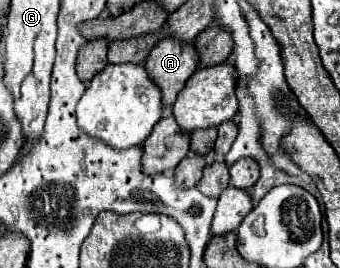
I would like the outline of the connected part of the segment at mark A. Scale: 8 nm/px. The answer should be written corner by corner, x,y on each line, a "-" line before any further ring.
162,37
156,47
150,51
148,59
146,59
146,71
150,73
150,77
154,79
156,85
160,85
162,89
162,101
164,105
172,105
176,101
178,91
184,87
184,83
188,81
188,77
198,69
198,51
194,47
194,43
184,43
180,39
174,37

